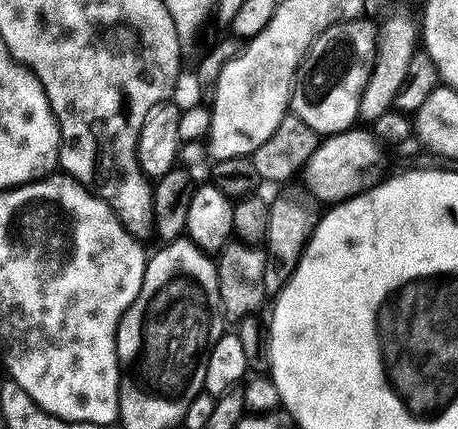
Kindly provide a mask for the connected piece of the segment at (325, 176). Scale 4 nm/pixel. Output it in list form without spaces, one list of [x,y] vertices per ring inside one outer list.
[[[361,126],[346,129],[345,132],[335,132],[327,135],[319,143],[306,167],[308,174],[307,187],[314,192],[317,199],[326,206],[342,203],[359,196],[367,188],[374,187],[383,179],[382,148],[373,131],[366,132]]]

